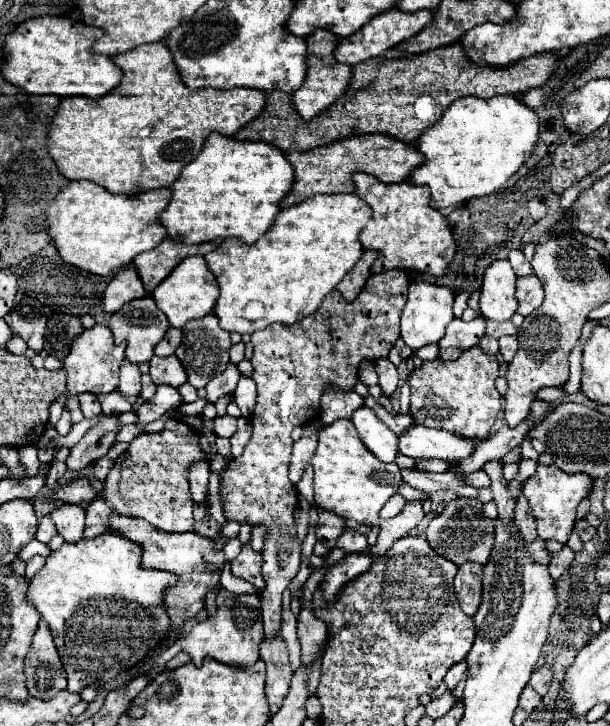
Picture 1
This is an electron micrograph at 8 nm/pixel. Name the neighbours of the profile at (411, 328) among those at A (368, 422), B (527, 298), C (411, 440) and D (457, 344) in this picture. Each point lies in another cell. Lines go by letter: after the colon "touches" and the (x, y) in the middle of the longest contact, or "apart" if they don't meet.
A: apart
B: apart
C: apart
D: touches (445, 330)

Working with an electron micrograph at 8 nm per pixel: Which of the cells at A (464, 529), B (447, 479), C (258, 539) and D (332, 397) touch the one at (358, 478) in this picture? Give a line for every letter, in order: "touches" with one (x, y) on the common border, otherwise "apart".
A: apart
B: touches (400, 475)
C: apart
D: touches (336, 419)

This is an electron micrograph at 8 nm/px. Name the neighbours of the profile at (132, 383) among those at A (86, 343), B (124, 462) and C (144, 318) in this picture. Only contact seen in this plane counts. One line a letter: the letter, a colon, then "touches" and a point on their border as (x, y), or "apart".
A: touches (119, 372)
B: apart
C: touches (131, 360)

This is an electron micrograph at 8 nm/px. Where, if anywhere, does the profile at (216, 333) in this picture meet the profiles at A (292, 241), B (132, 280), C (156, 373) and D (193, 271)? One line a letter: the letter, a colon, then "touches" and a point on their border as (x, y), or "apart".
A: touches (219, 324)
B: apart
C: touches (182, 366)
D: touches (197, 318)

